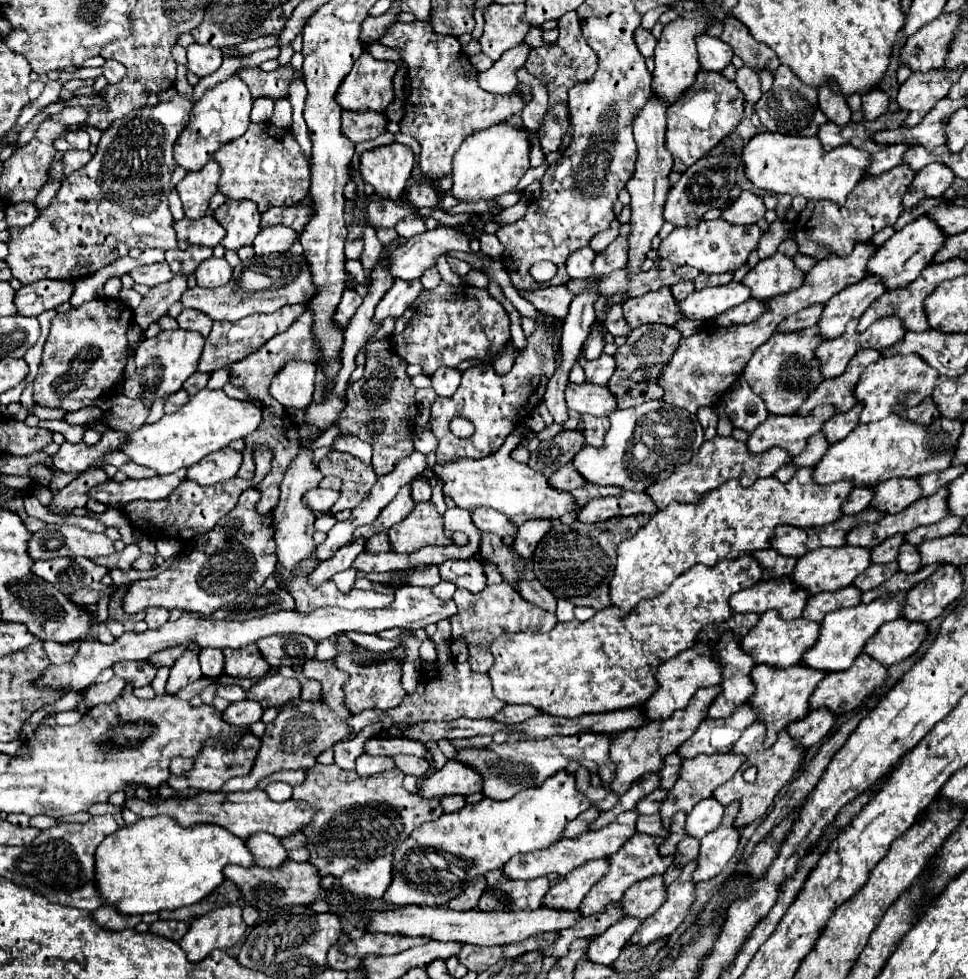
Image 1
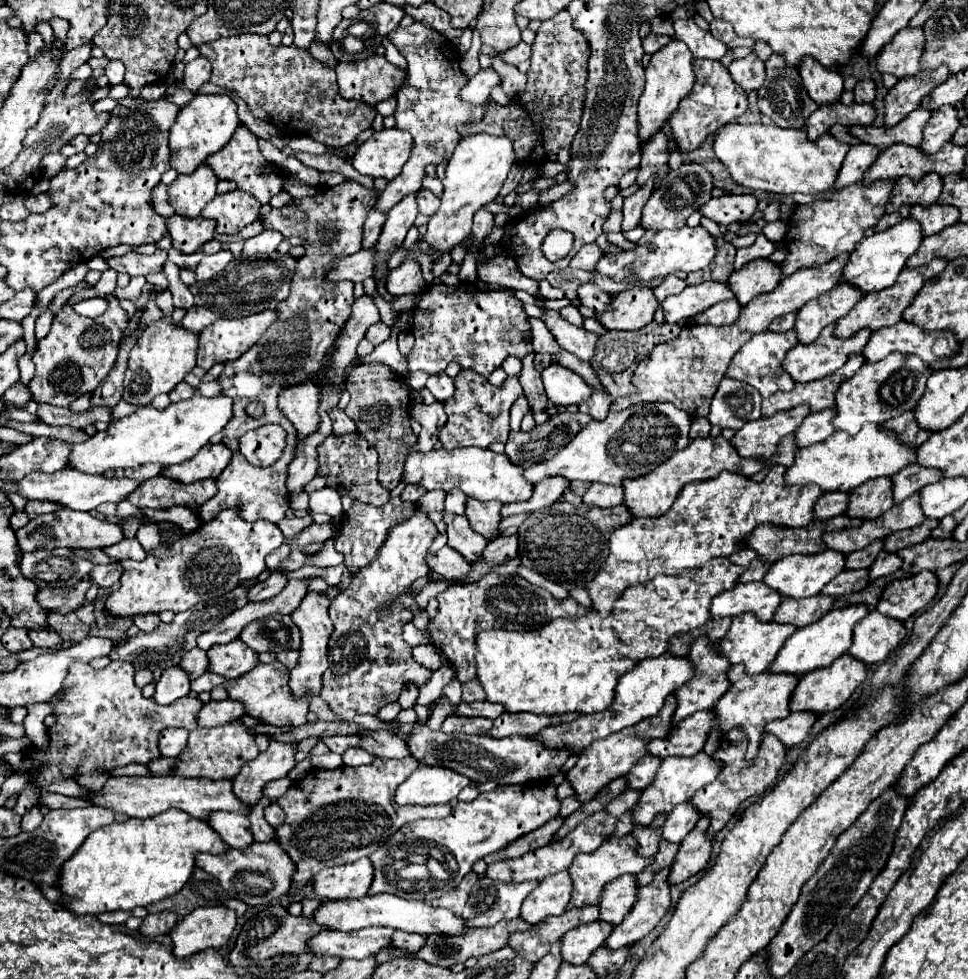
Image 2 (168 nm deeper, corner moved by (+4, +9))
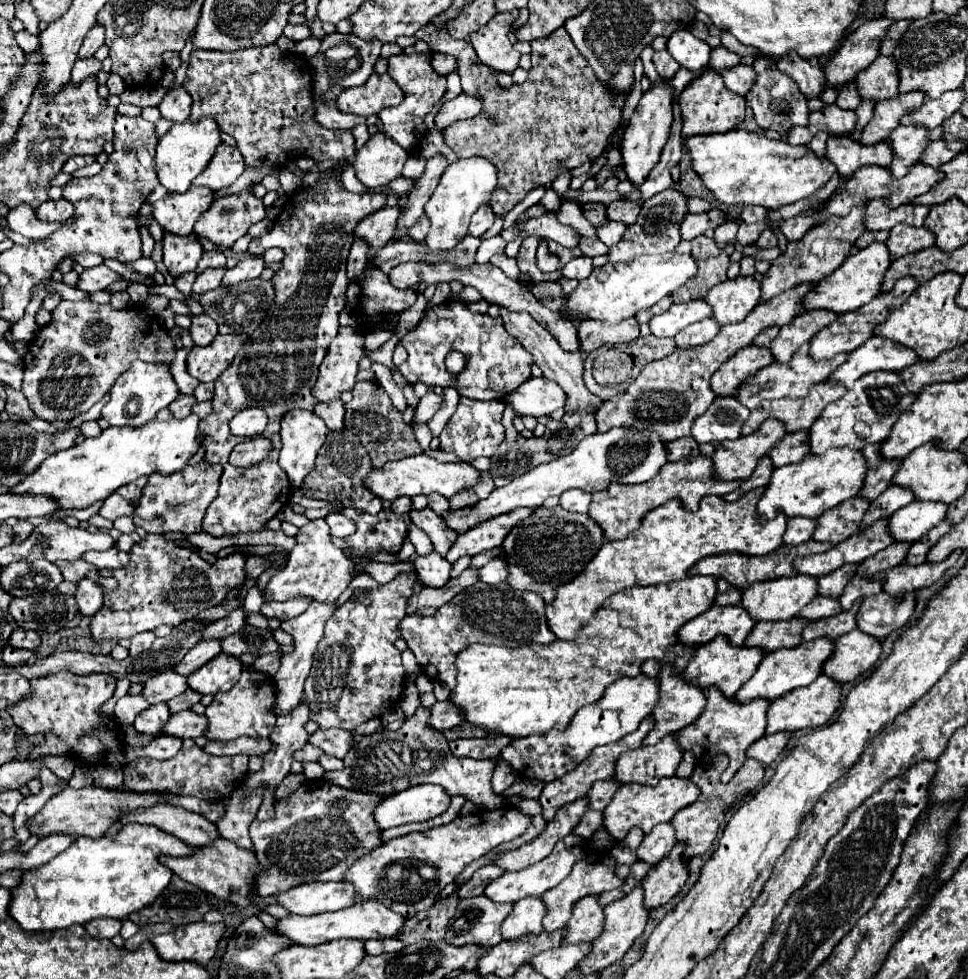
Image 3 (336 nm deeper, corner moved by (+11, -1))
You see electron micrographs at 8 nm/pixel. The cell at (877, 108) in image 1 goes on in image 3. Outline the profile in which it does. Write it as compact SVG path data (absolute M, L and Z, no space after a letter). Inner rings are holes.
M853 81L845 83L841 89L839 89L839 97L835 101L841 109L857 109L859 103L861 103L861 97L857 93L857 87Z

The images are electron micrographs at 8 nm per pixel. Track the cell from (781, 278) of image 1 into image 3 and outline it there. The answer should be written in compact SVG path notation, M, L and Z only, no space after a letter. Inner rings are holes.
M737 277L713 287L705 295L705 301L713 309L713 319L719 325L727 325L743 321L747 313L759 303L759 295L759 283L753 277Z

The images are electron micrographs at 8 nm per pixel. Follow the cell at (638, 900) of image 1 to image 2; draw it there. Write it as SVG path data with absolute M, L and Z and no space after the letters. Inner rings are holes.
M620 877L620 881L608 883L598 905L600 921L608 921L614 925L624 921L628 909L632 909L632 903L636 901L636 889L640 889L636 877Z

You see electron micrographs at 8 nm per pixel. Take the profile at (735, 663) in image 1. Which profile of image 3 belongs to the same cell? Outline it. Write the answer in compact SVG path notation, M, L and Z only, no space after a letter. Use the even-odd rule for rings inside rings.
M669 663L661 667L657 679L661 679L661 699L653 709L653 731L649 731L643 745L655 745L661 737L687 727L705 709L703 691L689 685L679 675L673 675Z

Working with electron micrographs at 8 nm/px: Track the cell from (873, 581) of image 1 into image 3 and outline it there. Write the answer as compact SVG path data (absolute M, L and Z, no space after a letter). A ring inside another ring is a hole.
M817 595L817 599L813 599L809 605L805 605L795 617L805 619L805 621L819 621L819 619L833 617L839 611L841 611L841 607L839 607L839 601L835 597Z

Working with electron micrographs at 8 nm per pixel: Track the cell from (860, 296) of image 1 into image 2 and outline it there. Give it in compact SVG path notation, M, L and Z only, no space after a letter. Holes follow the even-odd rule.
M842 281L822 297L808 301L798 311L798 321L794 327L798 333L798 341L804 345L812 343L826 325L836 323L838 319L848 315L848 311L854 309L854 305L860 299L862 299L860 289Z

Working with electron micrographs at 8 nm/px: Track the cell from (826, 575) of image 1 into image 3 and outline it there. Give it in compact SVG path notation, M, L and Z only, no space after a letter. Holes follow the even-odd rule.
M795 575L789 579L773 579L767 583L755 583L741 593L741 605L749 611L751 619L755 621L787 621L795 617L813 597L817 595L817 579L807 575Z

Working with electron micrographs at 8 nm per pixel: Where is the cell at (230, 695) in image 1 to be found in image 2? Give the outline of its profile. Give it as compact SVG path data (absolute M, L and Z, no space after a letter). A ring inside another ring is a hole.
M206 671L202 677L198 677L198 679L194 679L192 681L192 691L196 691L196 693L202 693L202 691L212 691L214 687L218 687L218 685L226 685L226 679L224 677L218 677L216 673L210 673L210 671Z

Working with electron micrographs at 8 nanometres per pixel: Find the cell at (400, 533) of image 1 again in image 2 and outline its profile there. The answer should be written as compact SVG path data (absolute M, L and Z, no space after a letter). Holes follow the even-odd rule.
M416 511L412 517L408 517L408 521L402 521L400 525L396 525L388 531L384 545L380 545L380 553L376 555L376 561L372 561L372 565L368 565L368 569L362 569L358 575L354 575L350 587L344 593L334 597L334 601L330 605L330 619L334 623L334 633L330 635L330 641L328 641L330 667L326 669L326 673L322 677L320 697L330 705L330 709L338 715L338 719L350 721L356 715L364 715L364 713L376 715L382 705L398 699L398 695L406 683L414 683L416 687L422 687L430 681L432 669L424 669L422 665L418 665L412 659L412 647L408 643L404 643L404 639L402 639L402 625L412 621L412 611L394 607L394 609L390 609L388 615L378 615L378 607L382 607L384 603L398 597L416 579L428 575L430 569L428 569L424 557L436 535L438 535L438 529L436 529L434 521L430 521L430 517L426 513Z

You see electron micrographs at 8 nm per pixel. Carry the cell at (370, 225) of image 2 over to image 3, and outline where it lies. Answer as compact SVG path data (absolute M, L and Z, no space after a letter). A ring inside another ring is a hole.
M355 239L353 241L353 247L351 247L351 253L349 253L349 259L347 259L347 275L351 281L355 281L363 271L365 271L365 265L367 265L367 243L361 241L361 239Z

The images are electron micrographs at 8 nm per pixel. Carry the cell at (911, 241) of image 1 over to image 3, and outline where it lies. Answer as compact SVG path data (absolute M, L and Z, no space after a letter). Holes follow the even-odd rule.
M871 243L869 247L857 251L855 255L851 255L849 259L845 259L845 263L833 271L831 275L827 275L825 279L817 281L801 299L801 305L805 311L813 311L813 309L827 309L833 311L837 315L847 313L847 311L855 311L861 305L869 303L875 295L879 295L881 291L881 283L883 283L883 275L891 265L891 257L887 251L885 243Z

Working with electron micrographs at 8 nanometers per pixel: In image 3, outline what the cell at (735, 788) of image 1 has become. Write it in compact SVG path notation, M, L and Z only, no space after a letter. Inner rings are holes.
M715 755L715 757L709 757L709 759L701 759L689 781L693 781L697 787L699 787L699 797L695 803L683 807L673 819L671 819L671 825L675 829L675 837L677 841L685 843L685 851L683 851L683 859L691 859L695 855L701 855L705 853L711 845L713 845L713 839L717 837L717 827L721 825L721 821L725 819L725 813L729 811L731 805L735 805L739 799L743 799L747 793L751 793L761 781L763 781L763 775L765 775L765 767L755 761L755 759L747 759L743 763L743 767L735 773L735 777L725 785L719 781L721 773L725 771L729 759L725 755Z

